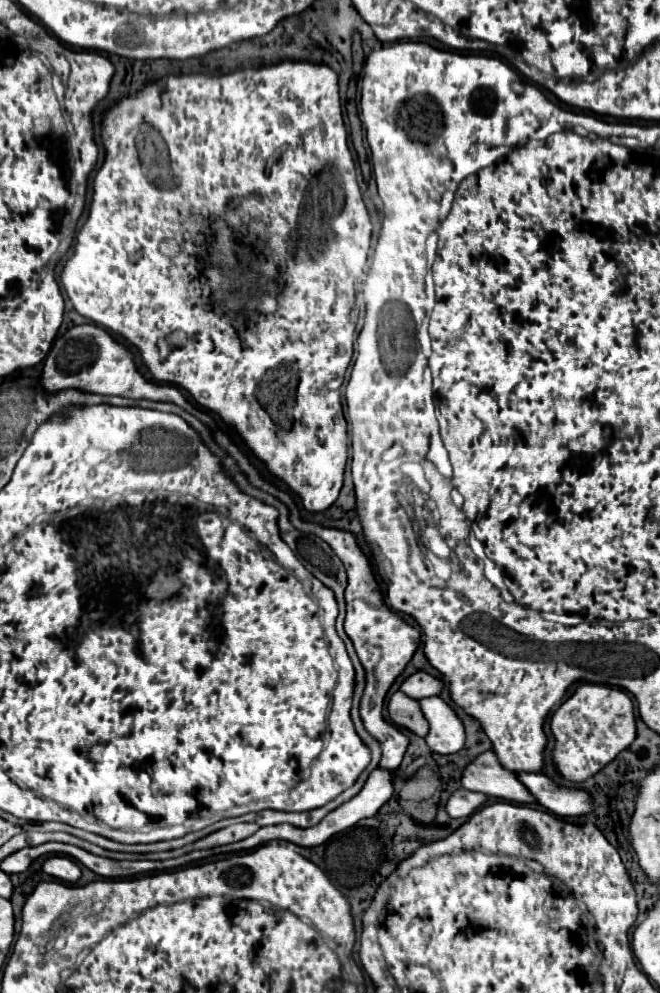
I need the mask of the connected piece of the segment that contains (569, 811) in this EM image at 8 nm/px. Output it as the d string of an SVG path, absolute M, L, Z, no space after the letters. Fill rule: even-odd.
M515 772L521 784L533 792L535 800L553 814L559 816L583 816L591 812L591 796L585 790L565 788L551 782L547 776L537 772Z

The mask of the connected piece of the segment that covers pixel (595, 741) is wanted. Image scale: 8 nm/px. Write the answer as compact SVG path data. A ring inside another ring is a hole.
M583 682L551 714L549 726L555 740L551 752L555 770L569 782L583 782L595 776L635 740L633 702L621 688Z

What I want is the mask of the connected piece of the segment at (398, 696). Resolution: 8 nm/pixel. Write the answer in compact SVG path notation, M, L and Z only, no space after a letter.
M395 692L389 698L387 712L389 712L389 718L393 720L395 726L407 728L417 736L425 736L427 730L429 730L427 720L423 718L417 700L413 700L413 698L409 698L409 696L401 694L401 692Z

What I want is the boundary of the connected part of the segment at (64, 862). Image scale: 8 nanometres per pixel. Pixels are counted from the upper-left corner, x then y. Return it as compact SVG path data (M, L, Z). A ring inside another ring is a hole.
M65 856L47 858L41 868L43 868L45 874L49 874L49 876L53 876L57 880L63 880L63 882L77 882L79 876L81 876L79 866L73 860L65 858Z

